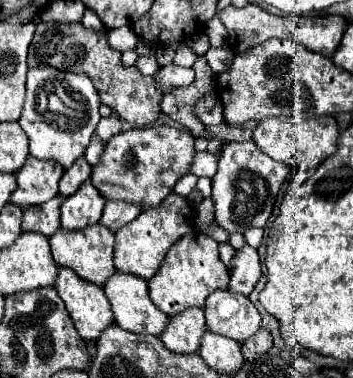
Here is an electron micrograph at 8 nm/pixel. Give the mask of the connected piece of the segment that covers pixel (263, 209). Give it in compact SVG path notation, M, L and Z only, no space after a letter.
M222 142L218 172L212 178L212 198L216 200L216 220L228 232L246 232L246 228L264 228L278 190L290 168L284 162L266 156L254 142Z

